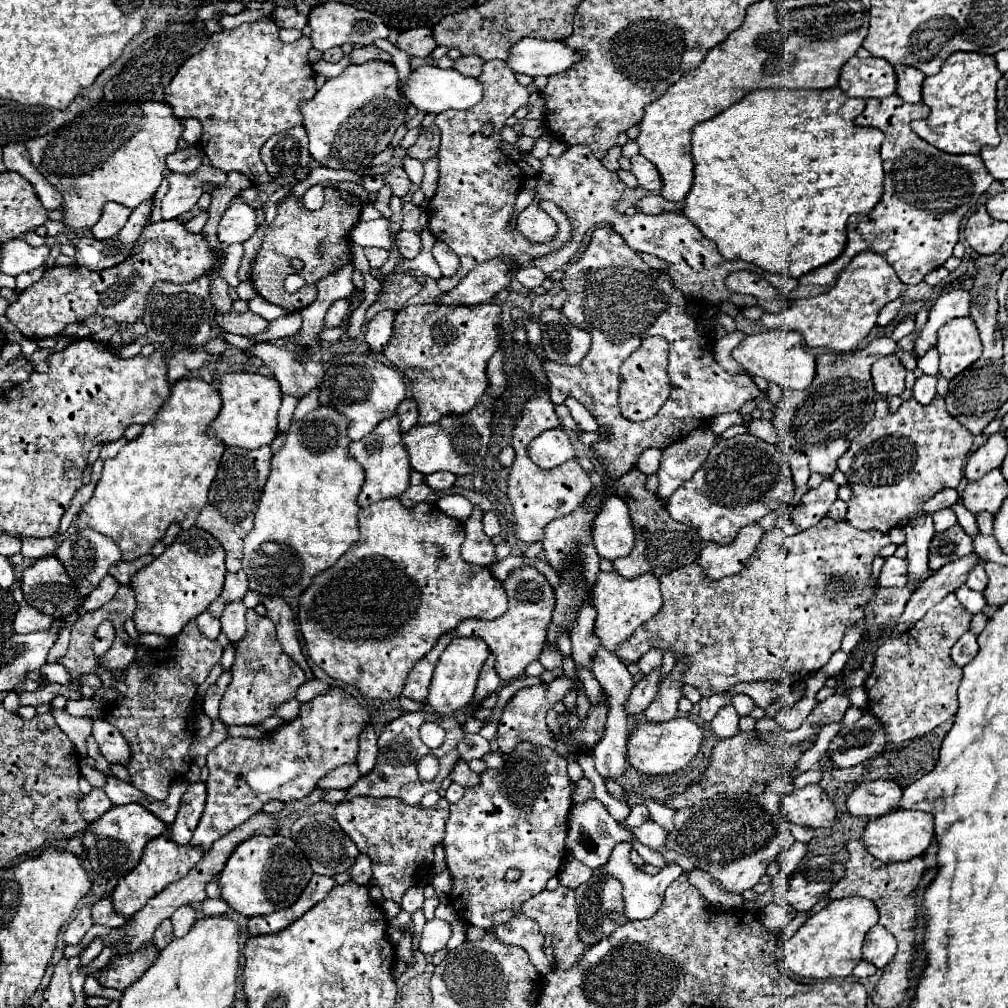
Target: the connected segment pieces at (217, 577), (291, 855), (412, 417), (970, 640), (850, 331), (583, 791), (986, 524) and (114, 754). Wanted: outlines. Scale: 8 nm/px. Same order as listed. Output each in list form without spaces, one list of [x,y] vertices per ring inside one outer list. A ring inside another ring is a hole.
[[[192,526],[190,530],[180,530],[166,550],[154,558],[148,566],[136,572],[130,580],[130,586],[136,592],[136,610],[134,624],[140,634],[152,632],[166,638],[174,638],[182,628],[202,614],[210,602],[220,594],[226,576],[224,550],[212,534],[202,528]]]
[[[260,834],[236,846],[236,850],[226,860],[224,870],[218,874],[218,886],[228,906],[250,918],[288,908],[298,900],[310,878],[312,868],[292,838],[280,834]]]
[[[406,398],[400,402],[398,410],[396,410],[398,418],[400,418],[400,430],[408,432],[412,426],[416,426],[416,418],[418,418],[418,406],[414,400]]]
[[[966,632],[966,634],[962,634],[962,636],[960,636],[960,640],[952,646],[950,656],[952,656],[952,660],[954,660],[954,664],[956,664],[956,666],[964,668],[964,666],[974,658],[974,654],[976,654],[976,652],[978,652],[976,636],[974,636],[972,632]]]
[[[866,250],[856,254],[850,264],[838,274],[836,284],[822,296],[810,300],[798,300],[788,310],[778,314],[764,314],[760,322],[766,328],[788,328],[802,334],[808,348],[826,348],[836,352],[852,352],[876,326],[880,308],[898,298],[904,290],[898,274],[878,254]]]
[[[586,776],[580,778],[580,780],[576,782],[576,790],[574,790],[572,798],[574,798],[574,804],[594,798],[594,786],[592,786],[592,782],[590,782]]]
[[[980,512],[976,518],[978,518],[980,534],[990,536],[990,534],[992,534],[992,524],[994,524],[994,516],[992,516],[992,514],[988,514],[988,512]]]
[[[88,718],[92,722],[92,736],[96,738],[100,746],[100,754],[110,762],[120,762],[128,764],[130,758],[130,748],[124,740],[124,736],[104,718]]]

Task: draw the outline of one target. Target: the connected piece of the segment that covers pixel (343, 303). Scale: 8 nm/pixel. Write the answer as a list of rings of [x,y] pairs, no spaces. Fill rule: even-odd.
[[[336,300],[336,302],[330,306],[330,310],[328,310],[326,318],[324,318],[324,326],[326,326],[326,328],[340,326],[342,320],[344,320],[344,316],[346,316],[346,312],[348,312],[348,306],[350,306],[348,300]]]

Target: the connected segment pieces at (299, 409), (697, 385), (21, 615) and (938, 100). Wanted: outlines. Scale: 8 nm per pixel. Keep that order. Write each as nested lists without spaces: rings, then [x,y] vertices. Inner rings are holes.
[[[312,390],[304,400],[298,402],[298,406],[294,410],[294,416],[292,416],[292,424],[298,422],[300,418],[304,418],[308,412],[312,412],[318,406],[318,398],[316,396],[318,396],[318,390]]]
[[[602,226],[592,232],[586,252],[578,262],[564,270],[560,288],[568,294],[562,306],[564,316],[570,324],[588,328],[592,348],[576,366],[556,364],[550,360],[544,362],[544,372],[550,380],[550,400],[564,402],[566,396],[574,396],[602,426],[606,426],[604,432],[610,432],[610,438],[594,444],[594,450],[608,468],[610,480],[626,474],[636,464],[642,450],[664,450],[694,428],[706,424],[706,420],[722,412],[738,412],[746,400],[760,396],[750,374],[732,376],[714,360],[712,340],[706,336],[702,338],[696,332],[696,320],[686,314],[686,298],[674,288],[672,278],[646,266],[640,254],[632,250],[610,226]],[[642,332],[648,332],[648,336],[668,336],[668,374],[674,388],[654,418],[646,422],[632,422],[620,414],[618,370],[622,362],[640,348]]]
[[[22,606],[14,618],[14,628],[16,632],[40,632],[40,630],[50,630],[54,626],[54,618],[38,612],[32,606]]]
[[[954,52],[936,76],[924,80],[922,102],[930,108],[930,116],[912,122],[912,130],[928,144],[952,154],[978,154],[984,146],[1000,144],[996,132],[996,82],[1000,76],[994,56]]]

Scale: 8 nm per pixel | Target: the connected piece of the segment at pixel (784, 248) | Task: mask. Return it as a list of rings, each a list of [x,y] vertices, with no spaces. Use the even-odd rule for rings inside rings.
[[[826,88],[826,90],[756,90],[746,94],[740,102],[726,108],[712,120],[700,122],[692,130],[692,158],[694,158],[694,184],[684,200],[684,214],[692,218],[698,230],[708,236],[716,246],[718,252],[726,260],[744,260],[750,262],[766,272],[784,272],[794,278],[800,278],[824,264],[836,260],[846,246],[846,222],[852,214],[868,214],[872,206],[876,206],[884,192],[884,174],[882,174],[882,158],[880,158],[880,144],[884,140],[882,130],[876,128],[862,128],[854,124],[854,118],[864,110],[866,100],[848,98],[840,88]]]

